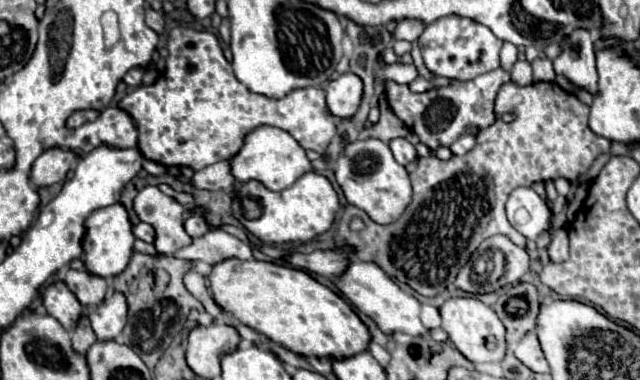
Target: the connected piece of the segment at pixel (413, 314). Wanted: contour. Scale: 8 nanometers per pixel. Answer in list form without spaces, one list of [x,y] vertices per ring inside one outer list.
[[[351,260],[343,274],[337,278],[337,288],[359,312],[367,314],[385,334],[391,332],[405,332],[411,336],[427,334],[427,328],[419,320],[421,314],[419,302],[411,294],[405,294],[375,262]]]

